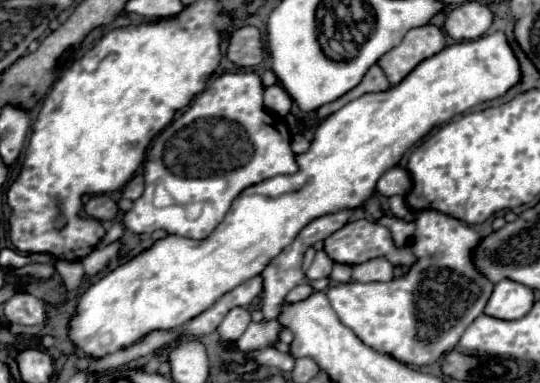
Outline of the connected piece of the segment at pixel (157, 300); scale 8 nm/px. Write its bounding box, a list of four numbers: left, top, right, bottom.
[67,32,521,358]

